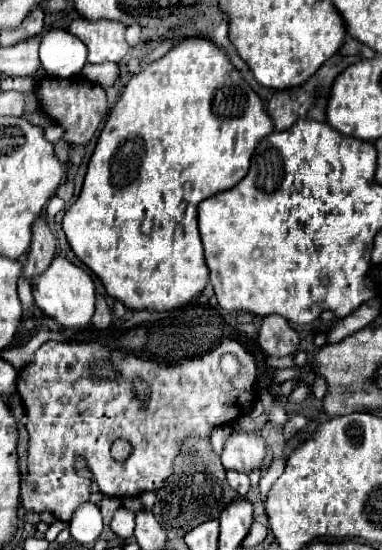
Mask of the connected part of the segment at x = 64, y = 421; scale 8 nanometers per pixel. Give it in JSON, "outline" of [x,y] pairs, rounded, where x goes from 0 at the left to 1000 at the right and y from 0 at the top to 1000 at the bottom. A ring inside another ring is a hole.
{"outline":[[[586,615],[565,633],[555,633],[550,640],[539,640],[539,644],[529,644],[529,647],[508,647],[508,651],[492,651],[492,655],[482,655],[482,658],[445,662],[445,665],[440,665],[440,662],[403,658],[403,655],[377,655],[377,651],[361,651],[361,647],[351,647],[351,644],[325,644],[325,640],[314,640],[314,636],[283,636],[283,633],[251,629],[251,625],[241,625],[241,622],[236,622],[236,625],[173,625],[173,622],[120,622],[120,625],[110,625],[105,636],[89,644],[84,658],[68,662],[68,665],[47,676],[47,695],[42,695],[47,716],[58,720],[58,731],[63,731],[63,742],[68,742],[68,760],[73,760],[73,767],[68,767],[68,778],[73,778],[73,869],[58,873],[58,887],[52,887],[58,916],[68,920],[68,927],[89,927],[89,931],[115,931],[115,927],[120,927],[120,931],[136,931],[152,945],[183,949],[194,927],[199,927],[209,916],[230,913],[230,884],[225,884],[225,873],[209,869],[209,865],[199,862],[199,855],[194,855],[194,829],[199,829],[199,825],[220,829],[225,844],[230,844],[230,851],[241,855],[241,862],[246,862],[246,869],[251,869],[251,876],[257,876],[257,884],[262,884],[262,895],[267,895],[272,902],[288,902],[288,905],[335,905],[335,902],[366,902],[372,895],[408,895],[408,891],[424,887],[424,880],[445,869],[445,858],[455,858],[455,836],[461,836],[461,829],[466,829],[476,807],[482,807],[492,796],[539,800],[539,796],[550,796],[550,789],[560,785],[560,778],[576,778],[576,775],[586,775],[586,771],[607,771],[607,767],[618,767],[618,764],[628,764],[634,756],[649,756],[649,753],[660,749],[665,731],[670,731],[665,691],[670,691],[670,647],[665,647],[665,640],[654,640],[639,625],[628,625],[628,622],[618,622],[618,618],[602,618],[602,615]],[[581,644],[613,644],[613,647],[623,651],[628,673],[623,673],[623,680],[618,680],[613,687],[586,684],[586,676],[576,673],[576,647],[581,647]],[[356,687],[372,687],[372,691],[387,698],[387,705],[393,705],[387,735],[382,735],[382,727],[377,727],[366,716],[356,716],[356,709],[351,709],[351,691],[356,691]],[[634,720],[639,720],[639,742],[623,742],[623,738],[628,738],[623,731],[628,731]],[[304,796],[319,796],[319,800],[340,804],[340,811],[346,811],[340,829],[335,829],[330,836],[319,836],[319,840],[309,840],[309,836],[298,836],[298,833],[288,829],[288,811],[293,811],[293,804],[298,804]]]}

